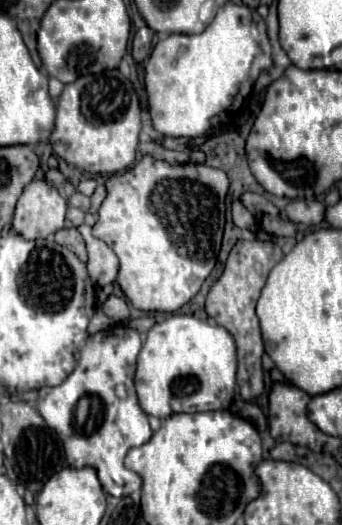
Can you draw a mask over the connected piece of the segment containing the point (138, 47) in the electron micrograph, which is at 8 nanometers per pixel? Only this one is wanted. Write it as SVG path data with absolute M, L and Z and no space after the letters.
M142 26L142 28L136 30L134 40L132 40L132 56L134 56L136 62L142 62L150 56L152 38L154 38L154 30L150 30L148 26Z

